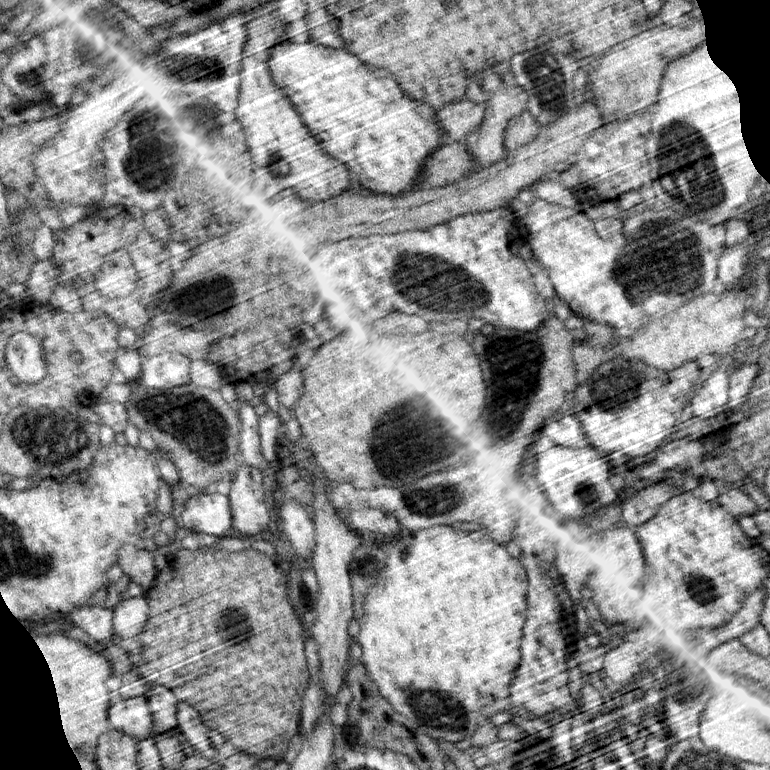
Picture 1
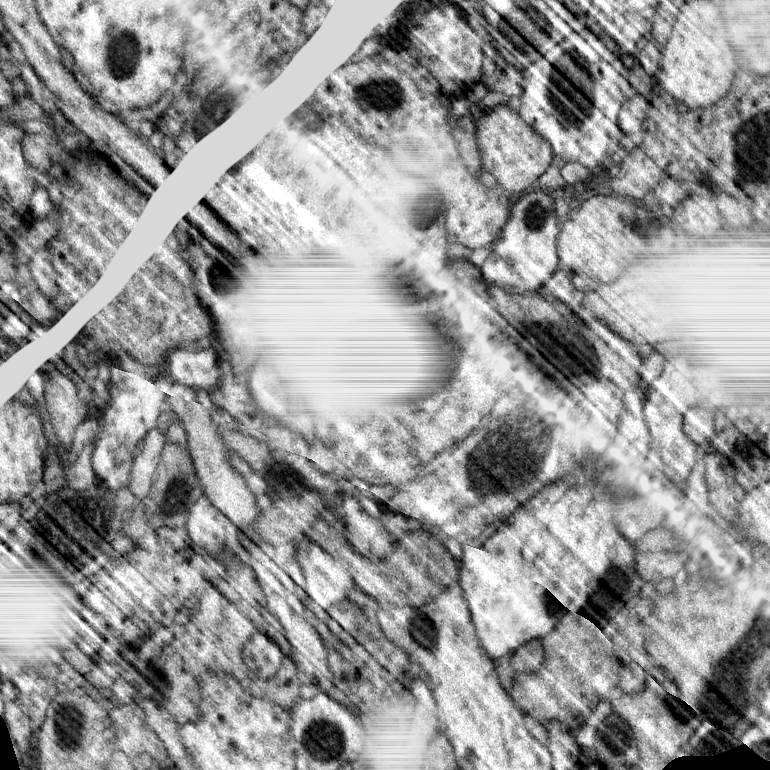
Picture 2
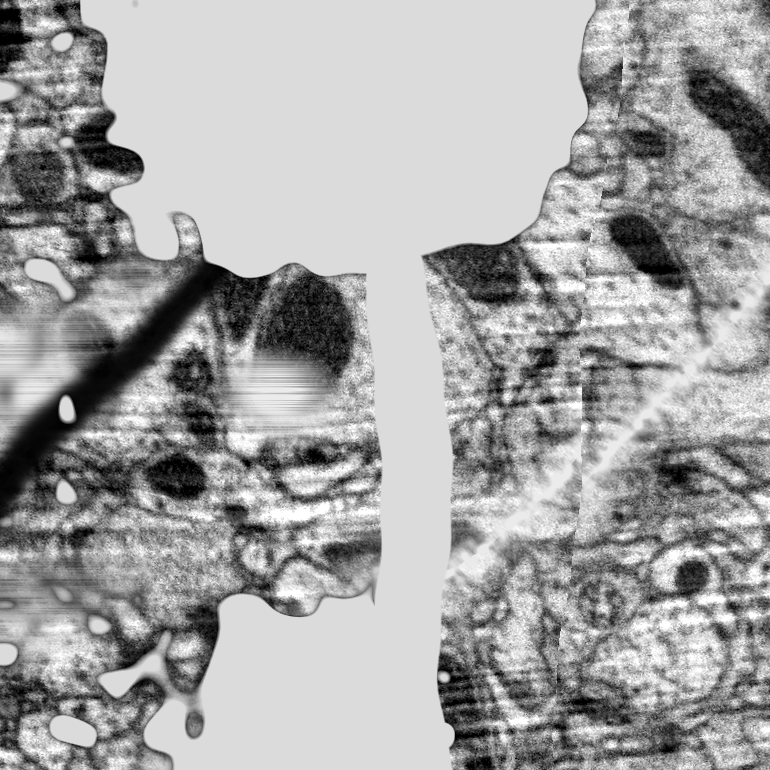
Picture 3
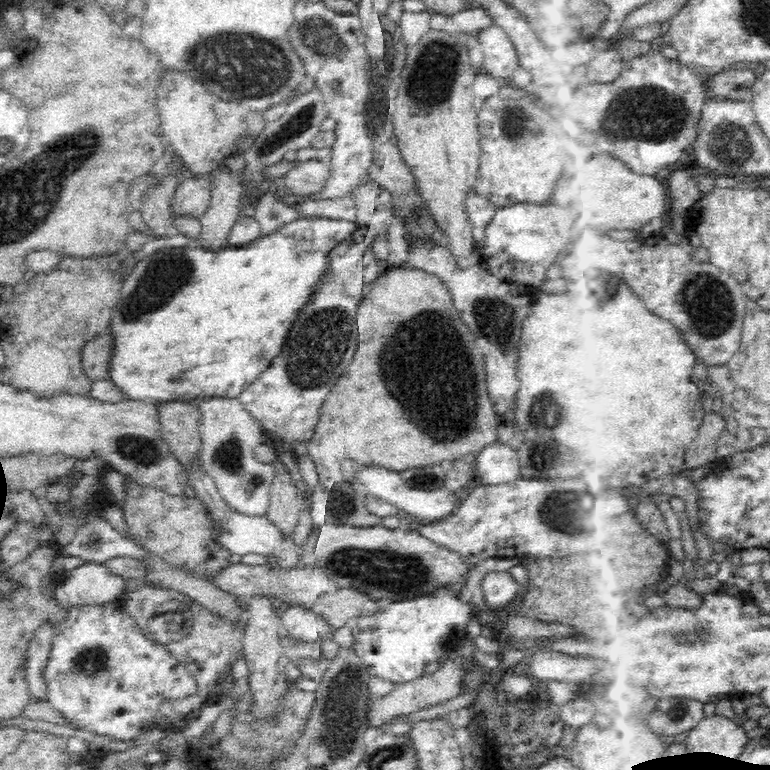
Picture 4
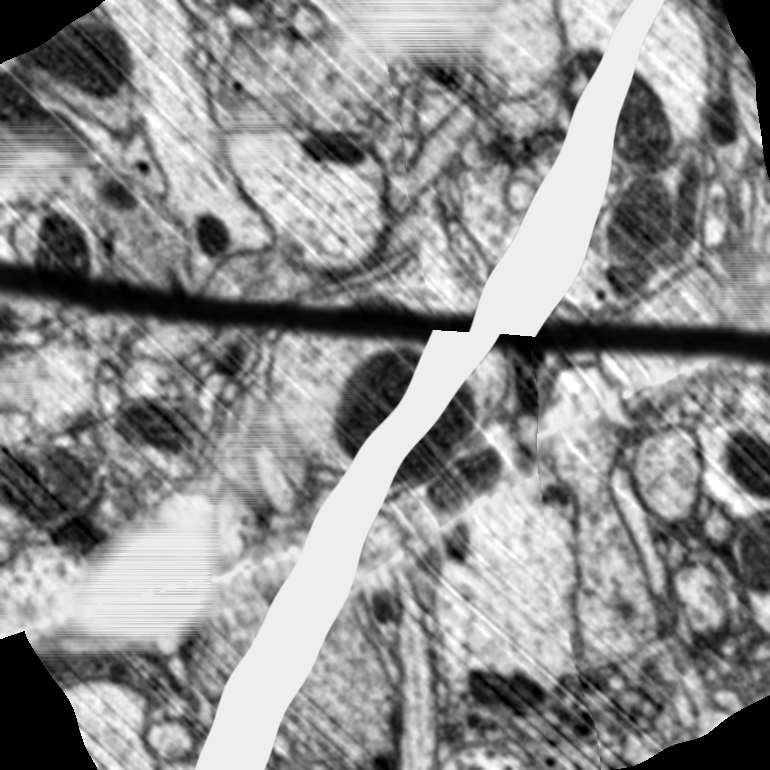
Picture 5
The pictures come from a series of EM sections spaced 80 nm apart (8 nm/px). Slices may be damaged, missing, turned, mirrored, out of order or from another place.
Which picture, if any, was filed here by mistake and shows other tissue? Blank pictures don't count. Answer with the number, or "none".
none

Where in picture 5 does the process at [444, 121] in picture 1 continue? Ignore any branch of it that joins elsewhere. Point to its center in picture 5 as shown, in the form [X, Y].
[392, 138]

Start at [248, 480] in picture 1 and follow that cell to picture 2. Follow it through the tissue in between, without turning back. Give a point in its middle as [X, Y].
[196, 369]

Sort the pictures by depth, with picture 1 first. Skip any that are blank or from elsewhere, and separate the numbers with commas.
1, 5, 2, 3, 4

